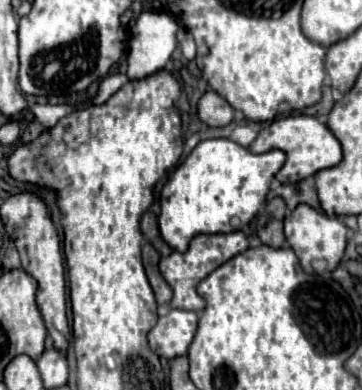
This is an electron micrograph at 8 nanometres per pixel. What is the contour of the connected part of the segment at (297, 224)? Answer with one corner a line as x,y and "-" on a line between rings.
298,205
286,219
284,219
284,233
286,241
294,249
296,257
300,259
300,265
306,273
312,273
312,263
318,259
324,259
328,263
328,271
334,271
344,257
346,249
346,225
340,223
338,219
332,219
324,213
318,213
310,205

